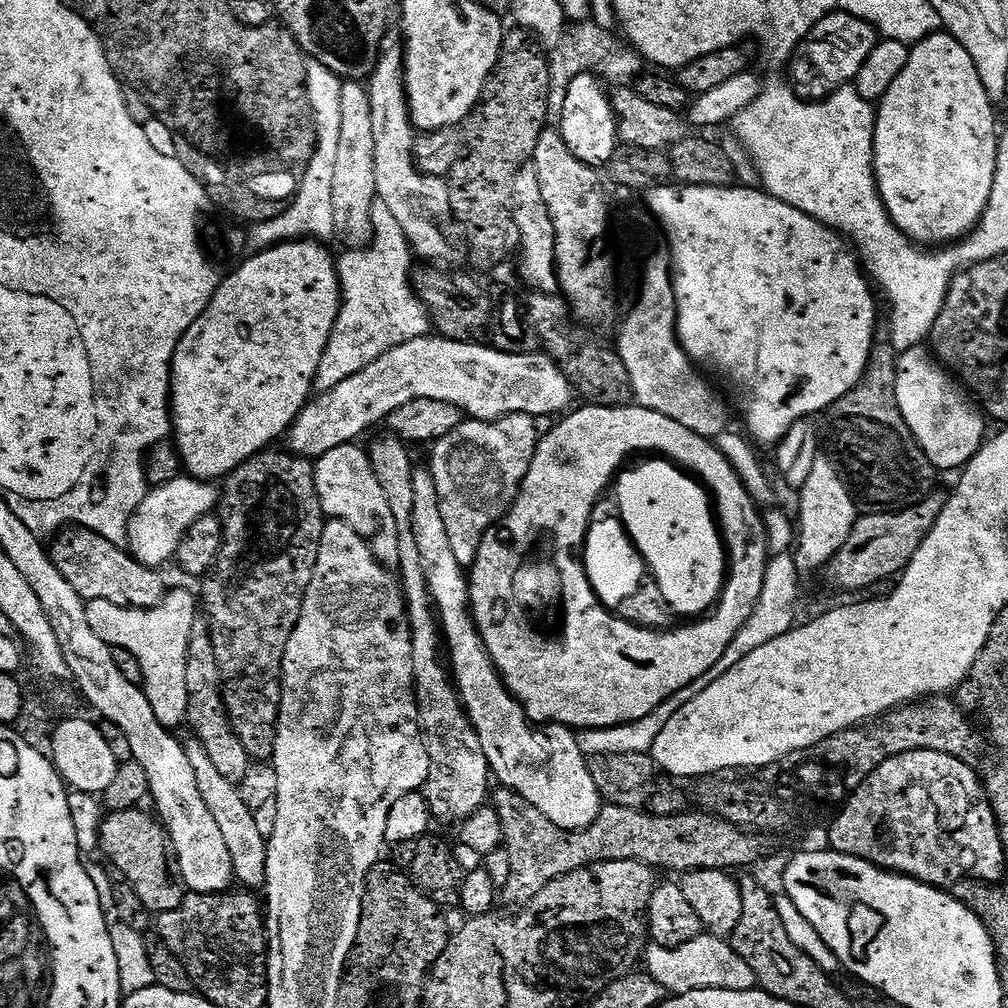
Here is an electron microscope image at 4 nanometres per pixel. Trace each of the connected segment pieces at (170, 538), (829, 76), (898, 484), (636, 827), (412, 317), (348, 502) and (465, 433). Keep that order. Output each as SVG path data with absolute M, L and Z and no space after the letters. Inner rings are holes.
M187 474L180 475L174 482L166 482L166 486L152 488L128 523L127 543L130 545L133 558L139 564L144 564L147 568L155 568L157 570L163 569L162 566L167 560L169 562L175 561L178 546L186 538L190 526L194 526L194 522L198 522L203 516L217 511L218 505L222 500L222 492L221 489L219 491L216 488L219 487L215 483L194 480Z
M832 12L822 18L800 43L798 51L790 61L792 68L791 87L805 102L827 100L840 88L847 88L855 81L862 62L870 58L870 50L878 43L876 27L849 12Z
M873 343L862 378L826 412L828 459L853 497L860 502L865 500L876 510L899 510L922 502L933 495L938 476L938 470L928 461L902 418L896 393L897 359L891 343Z
M503 786L497 787L491 793L490 804L495 808L498 818L501 820L501 828L504 830L503 835L503 847L507 848L510 854L510 882L506 882L506 886L502 889L502 900L508 904L516 904L515 906L523 906L529 904L538 894L542 894L542 890L546 890L546 886L550 886L550 882L554 882L558 878L562 878L566 874L570 874L574 870L582 870L585 864L605 864L611 860L633 860L634 862L642 862L643 864L649 864L653 870L661 870L665 868L668 872L677 872L677 874L683 874L686 872L697 872L698 870L706 870L707 868L718 868L721 870L736 870L732 868L744 868L740 870L748 870L751 864L756 864L764 855L768 852L768 840L769 837L764 834L757 834L752 830L741 830L732 824L728 820L722 819L720 816L713 816L710 812L703 810L695 810L696 812L684 812L674 816L651 816L648 812L641 812L638 808L623 808L617 804L605 803L600 809L598 818L589 826L589 828L582 828L579 832L574 830L566 830L562 826L554 826L554 822L550 822L550 818L546 818L546 814L542 814L542 810L538 810L538 806L530 806L530 802L526 802L526 798L522 798L514 790L505 788Z
M379 198L371 211L371 224L373 236L369 246L363 250L345 251L345 256L341 255L336 261L342 303L326 354L318 364L314 388L320 394L334 390L340 382L346 382L346 378L358 374L394 346L433 331L427 307L413 291L410 279L414 271L413 250L398 218Z
M359 443L343 444L322 454L314 464L316 489L322 502L325 517L346 522L372 547L372 552L385 568L392 570L399 565L398 522L390 511L390 502L374 474L368 452L360 449Z
M519 412L501 420L465 419L446 438L431 445L430 467L434 486L438 486L438 506L442 506L454 558L466 570L478 558L484 535L503 521L518 498L537 443L536 417Z

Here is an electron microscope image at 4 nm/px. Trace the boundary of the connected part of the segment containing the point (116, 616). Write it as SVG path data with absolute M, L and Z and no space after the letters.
M180 588L177 592L169 591L164 600L157 608L123 608L114 606L114 602L102 602L101 600L89 600L86 603L86 619L102 638L102 642L112 645L113 648L130 650L134 658L142 666L144 675L143 690L150 706L154 706L154 714L158 714L158 722L169 730L176 730L176 727L182 725L188 719L188 691L186 690L186 650L190 646L190 634L192 627L195 626L198 619L198 600L191 596L186 589Z

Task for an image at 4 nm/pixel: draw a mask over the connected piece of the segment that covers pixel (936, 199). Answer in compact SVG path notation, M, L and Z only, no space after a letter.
M937 34L911 45L906 70L898 74L894 86L886 90L886 94L880 99L875 109L876 133L872 139L872 164L876 167L876 185L880 191L880 197L890 218L898 226L898 230L906 234L909 240L921 246L947 246L963 240L980 223L986 206L990 202L990 194L994 190L994 174L996 173L998 131L996 132L996 112L992 108L995 108L994 101L986 94L986 86L982 86L982 78L978 78L974 58L966 54L966 50L953 36Z

